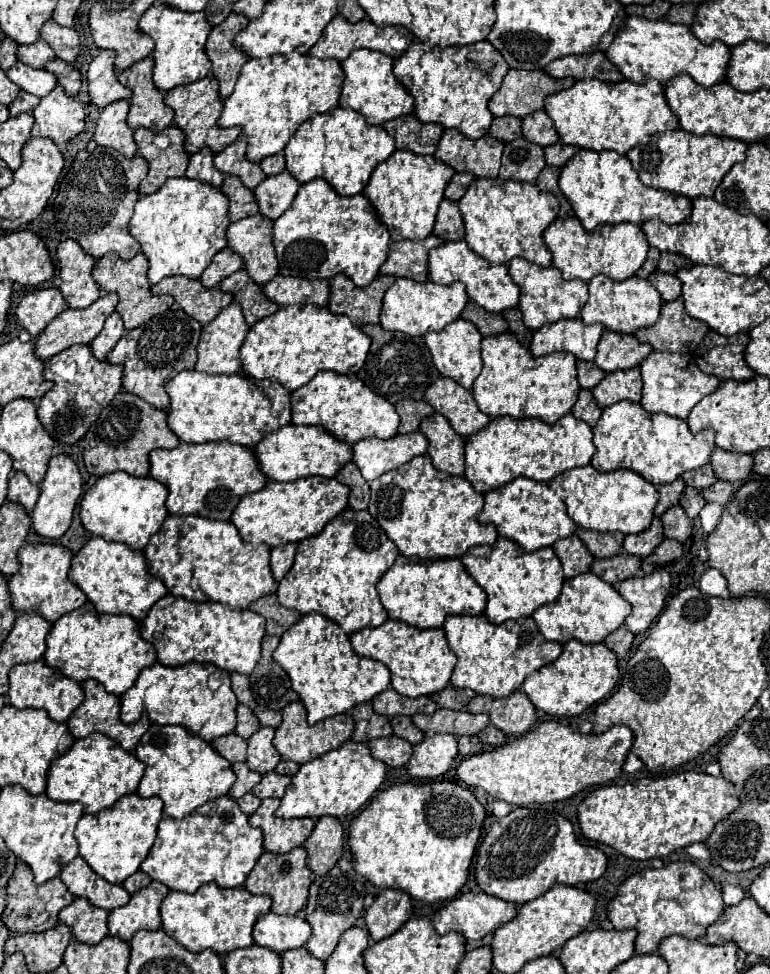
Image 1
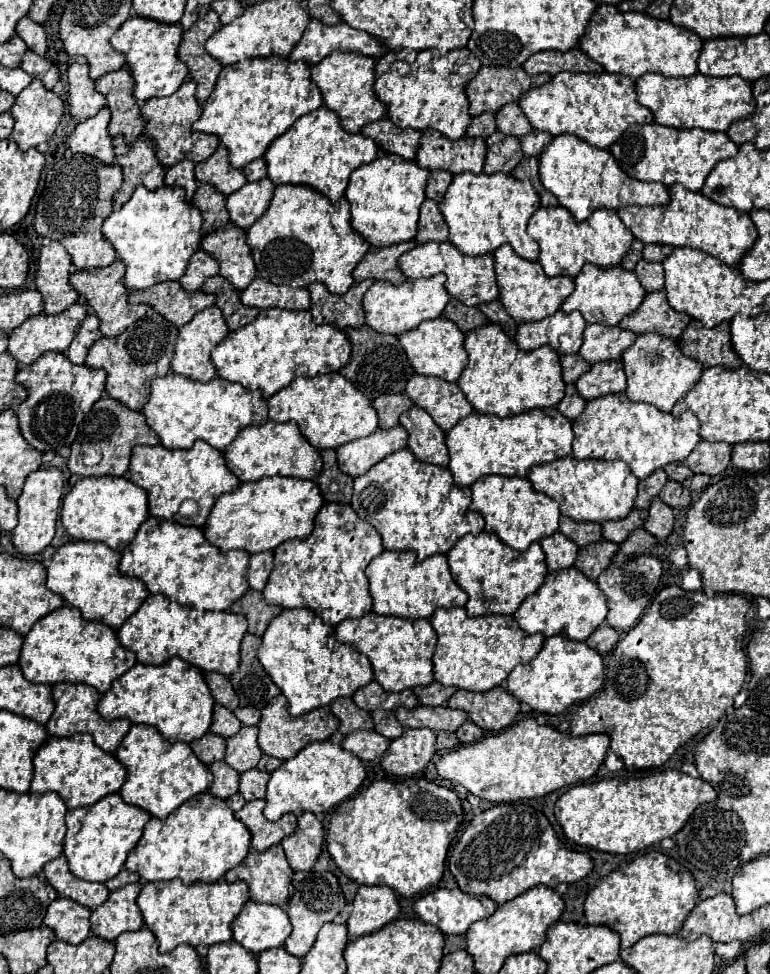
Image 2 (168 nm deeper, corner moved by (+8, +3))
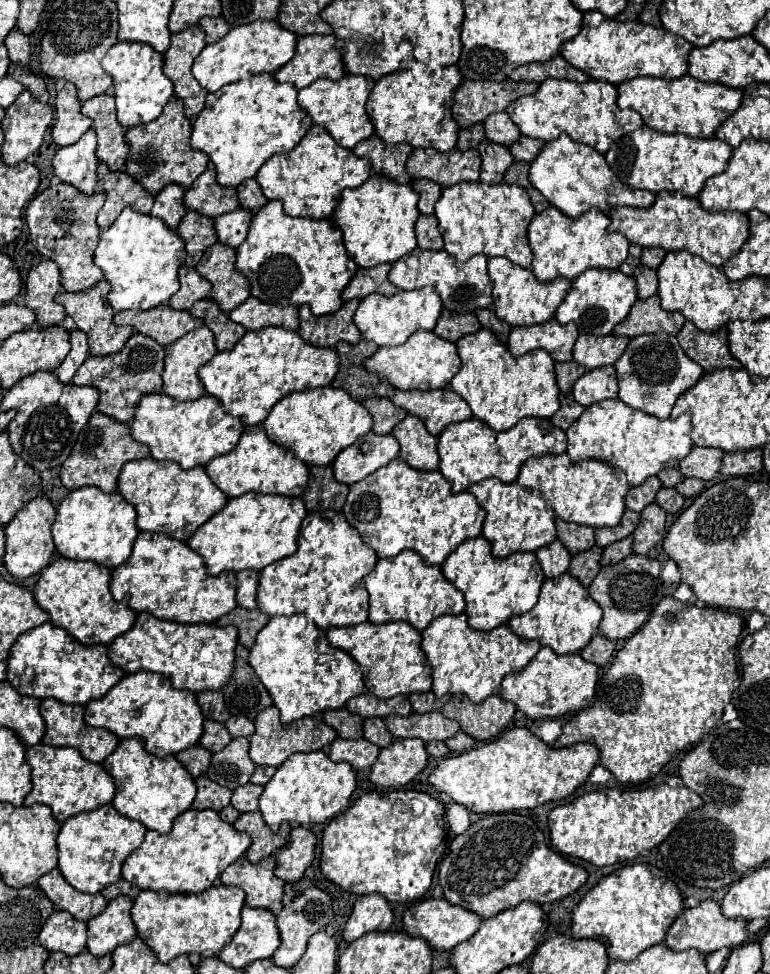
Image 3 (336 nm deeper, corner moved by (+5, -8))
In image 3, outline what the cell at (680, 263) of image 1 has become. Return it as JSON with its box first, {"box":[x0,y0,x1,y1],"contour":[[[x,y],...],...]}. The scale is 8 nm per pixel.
{"box":[641,249,665,269],"contour":[[[643,249],[643,255],[641,255],[641,263],[645,267],[651,267],[651,269],[657,269],[663,259],[665,259],[665,251],[663,249]]]}

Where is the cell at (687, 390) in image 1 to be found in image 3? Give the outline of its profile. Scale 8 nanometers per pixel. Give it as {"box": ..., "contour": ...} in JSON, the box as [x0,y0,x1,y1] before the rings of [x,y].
{"box":[615,333,703,419],"contour":[[[651,333],[633,337],[625,353],[615,361],[619,379],[619,399],[633,409],[641,409],[659,419],[667,419],[679,395],[691,389],[703,375],[703,367],[691,361],[677,339],[669,333]]]}

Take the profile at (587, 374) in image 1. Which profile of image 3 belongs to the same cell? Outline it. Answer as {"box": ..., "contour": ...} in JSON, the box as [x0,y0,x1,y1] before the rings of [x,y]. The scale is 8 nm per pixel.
{"box":[555,361,587,393],"contour":[[[567,361],[567,363],[555,363],[555,373],[557,373],[557,385],[561,389],[561,393],[569,393],[573,383],[583,377],[587,373],[587,369],[575,361]]]}

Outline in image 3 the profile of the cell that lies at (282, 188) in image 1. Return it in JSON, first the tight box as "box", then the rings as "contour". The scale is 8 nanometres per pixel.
{"box":[215,207,253,249],"contour":[[[239,207],[235,211],[219,215],[215,219],[219,243],[225,243],[225,245],[237,249],[247,239],[251,219],[253,219],[253,211],[249,211],[245,207]]]}

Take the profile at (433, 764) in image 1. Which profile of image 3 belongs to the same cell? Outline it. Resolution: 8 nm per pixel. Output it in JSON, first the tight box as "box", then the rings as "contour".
{"box":[369,739,429,789],"contour":[[[395,739],[389,747],[381,749],[379,759],[375,761],[375,765],[371,767],[371,775],[369,779],[379,785],[379,787],[387,787],[387,789],[401,789],[407,783],[411,783],[425,767],[427,767],[429,755],[425,749],[425,743],[421,739]]]}

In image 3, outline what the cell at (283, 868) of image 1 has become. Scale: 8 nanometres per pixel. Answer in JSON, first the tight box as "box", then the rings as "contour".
{"box":[221,857,285,909],"contour":[[[245,857],[231,863],[221,873],[221,883],[239,887],[245,891],[245,903],[249,907],[269,909],[273,903],[281,903],[285,881],[275,875],[275,857],[261,859],[259,863],[249,863]]]}

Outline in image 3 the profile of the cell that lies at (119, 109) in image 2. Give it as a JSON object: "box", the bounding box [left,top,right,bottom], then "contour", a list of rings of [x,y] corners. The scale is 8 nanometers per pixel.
{"box":[81,93,129,169],"contour":[[[103,93],[83,103],[81,107],[83,115],[93,119],[93,129],[99,135],[97,155],[103,163],[109,165],[109,169],[123,169],[127,163],[129,143],[125,139],[127,129],[117,121],[115,111],[115,95]]]}

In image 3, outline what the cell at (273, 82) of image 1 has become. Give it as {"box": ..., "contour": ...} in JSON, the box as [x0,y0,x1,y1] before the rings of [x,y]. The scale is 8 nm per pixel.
{"box":[191,73,311,187],"contour":[[[257,73],[249,79],[229,83],[227,87],[221,87],[215,93],[207,95],[207,103],[199,117],[193,123],[193,133],[191,133],[191,147],[207,153],[211,161],[217,167],[217,179],[225,187],[237,187],[245,179],[251,179],[257,175],[261,165],[277,155],[293,149],[305,131],[311,127],[311,117],[307,111],[303,111],[297,103],[297,87],[293,83],[279,83],[271,73]]]}

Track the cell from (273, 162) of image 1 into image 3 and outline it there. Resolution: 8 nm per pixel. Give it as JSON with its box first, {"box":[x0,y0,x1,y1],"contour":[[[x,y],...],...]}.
{"box":[239,179,267,211],"contour":[[[247,179],[243,181],[239,187],[239,201],[241,201],[241,207],[247,207],[247,209],[253,209],[253,211],[259,211],[265,203],[267,203],[267,197],[263,195],[257,179]]]}

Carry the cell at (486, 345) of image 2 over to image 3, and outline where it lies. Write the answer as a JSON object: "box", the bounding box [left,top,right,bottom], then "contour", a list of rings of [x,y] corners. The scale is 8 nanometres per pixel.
{"box":[451,329,559,431],"contour":[[[479,329],[475,335],[459,339],[457,351],[463,367],[451,379],[451,389],[469,403],[473,417],[489,423],[491,429],[507,431],[523,417],[549,419],[559,411],[555,363],[547,351],[539,349],[515,359],[489,329]]]}

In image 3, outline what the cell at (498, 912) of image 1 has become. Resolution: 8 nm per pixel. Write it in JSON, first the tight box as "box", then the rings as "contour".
{"box":[403,899,481,949],"contour":[[[423,899],[411,905],[403,915],[403,927],[411,937],[423,937],[431,949],[453,949],[467,941],[481,927],[481,917],[459,905],[451,905],[447,899]]]}

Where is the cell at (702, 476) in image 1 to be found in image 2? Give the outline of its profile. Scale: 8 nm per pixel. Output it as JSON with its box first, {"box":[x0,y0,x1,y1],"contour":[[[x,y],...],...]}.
{"box":[664,462,692,482],"contour":[[[676,462],[676,464],[668,464],[664,466],[664,472],[670,480],[676,480],[676,482],[682,482],[686,478],[692,476],[692,470],[686,466],[686,462]]]}

